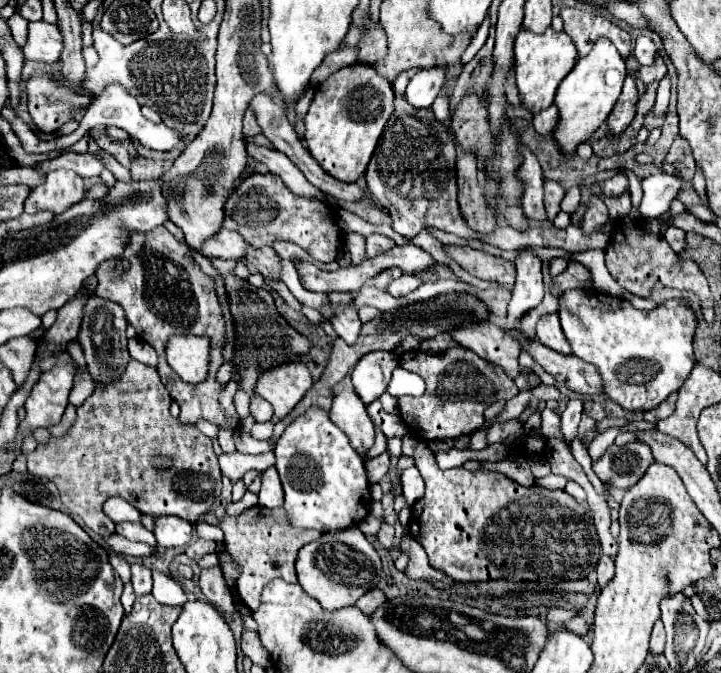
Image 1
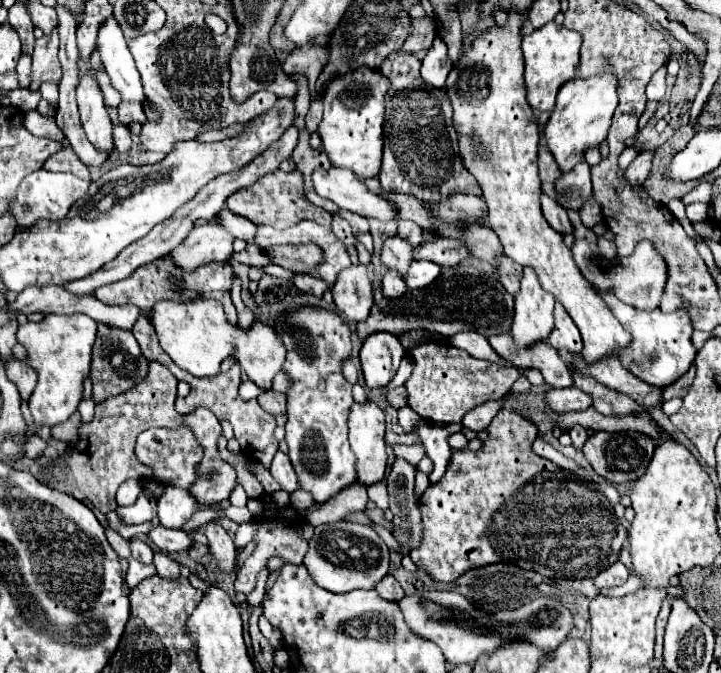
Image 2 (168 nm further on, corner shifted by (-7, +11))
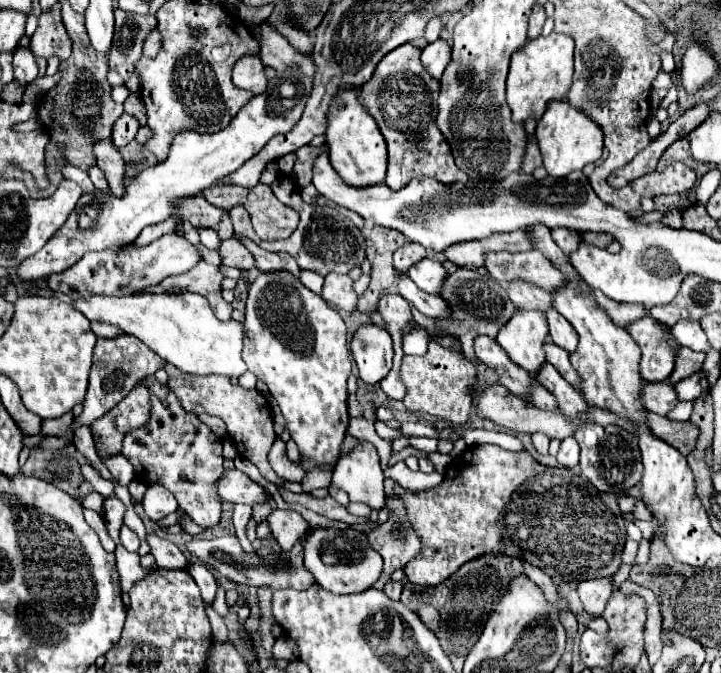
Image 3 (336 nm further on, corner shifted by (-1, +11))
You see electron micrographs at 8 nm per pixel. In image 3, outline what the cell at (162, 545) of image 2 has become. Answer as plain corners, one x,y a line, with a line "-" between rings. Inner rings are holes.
223,535
223,537
215,537
215,539
193,539
187,543
189,553
193,553
197,559
201,559
203,563
207,563
209,567
217,569
221,575
225,575
227,579
241,583
241,585
251,585
255,589
259,587
269,587
269,589
309,589
311,585
315,585
315,577
311,577
311,573
307,573
305,565
303,565
303,545
297,541
297,545
291,551
281,551
281,553
273,553
267,555
267,559
259,557
259,555
251,555
245,553
239,545
239,539
235,535
-
279,559
287,559
289,561
289,569
287,571
277,571
273,569
273,565

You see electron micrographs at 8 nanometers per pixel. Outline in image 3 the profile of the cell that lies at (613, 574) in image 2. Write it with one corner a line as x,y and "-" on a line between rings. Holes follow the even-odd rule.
603,577
603,579
589,579
589,581
581,581
577,583
577,593
579,599
583,603
583,609
597,617
603,613
613,589
611,589
611,579

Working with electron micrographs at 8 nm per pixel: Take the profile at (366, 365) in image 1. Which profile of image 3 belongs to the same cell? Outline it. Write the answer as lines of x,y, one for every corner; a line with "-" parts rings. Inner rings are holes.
373,323
359,325
349,347
359,369
359,377
367,385
379,383
391,371
393,345
391,335
383,327

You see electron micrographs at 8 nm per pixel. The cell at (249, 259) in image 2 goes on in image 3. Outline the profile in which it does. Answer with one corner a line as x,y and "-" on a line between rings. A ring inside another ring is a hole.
199,229
199,237
201,237
201,243
209,249
219,249
219,237
217,237
217,231
215,229

